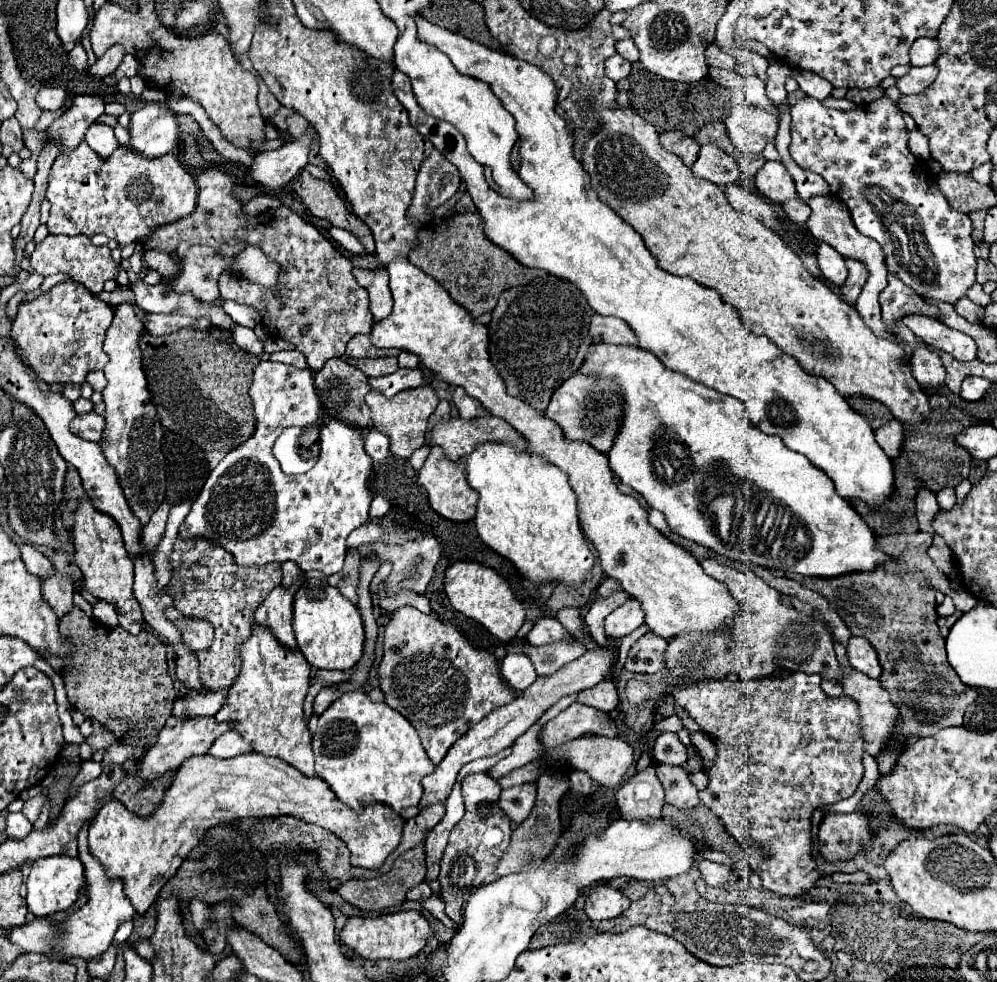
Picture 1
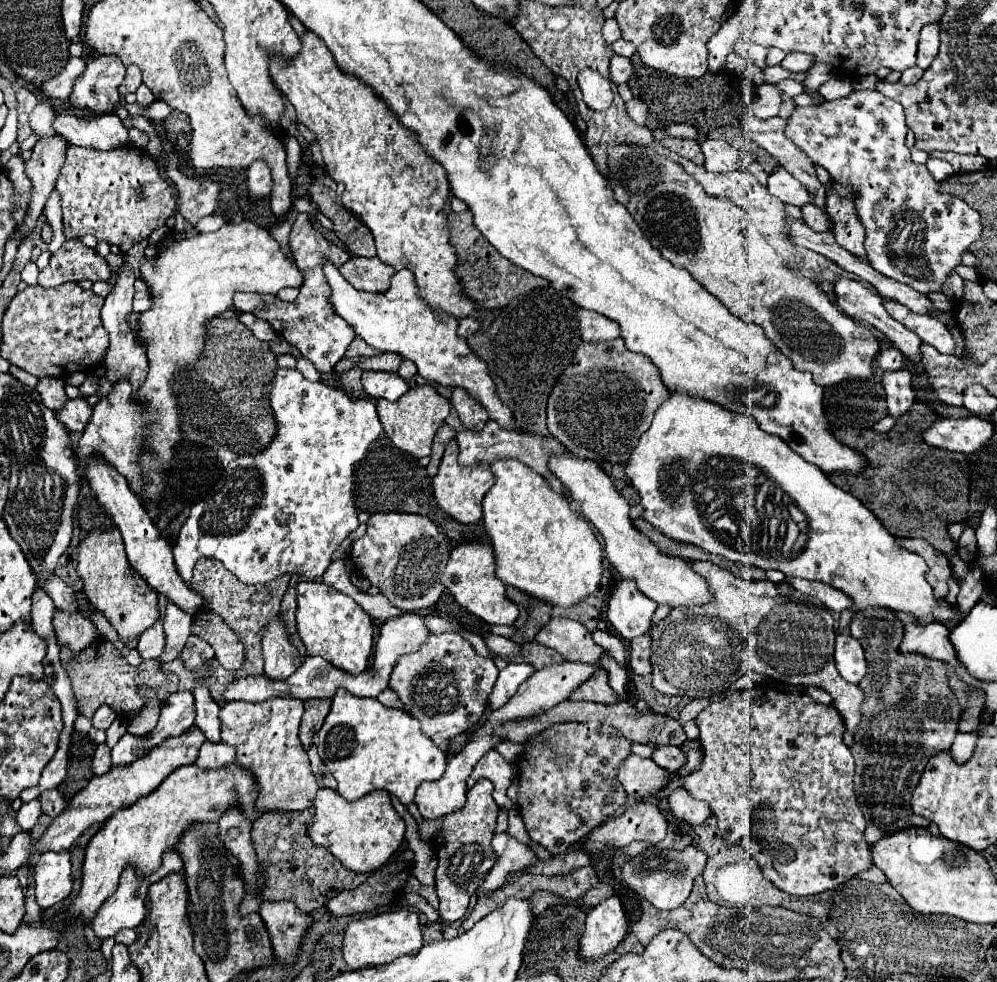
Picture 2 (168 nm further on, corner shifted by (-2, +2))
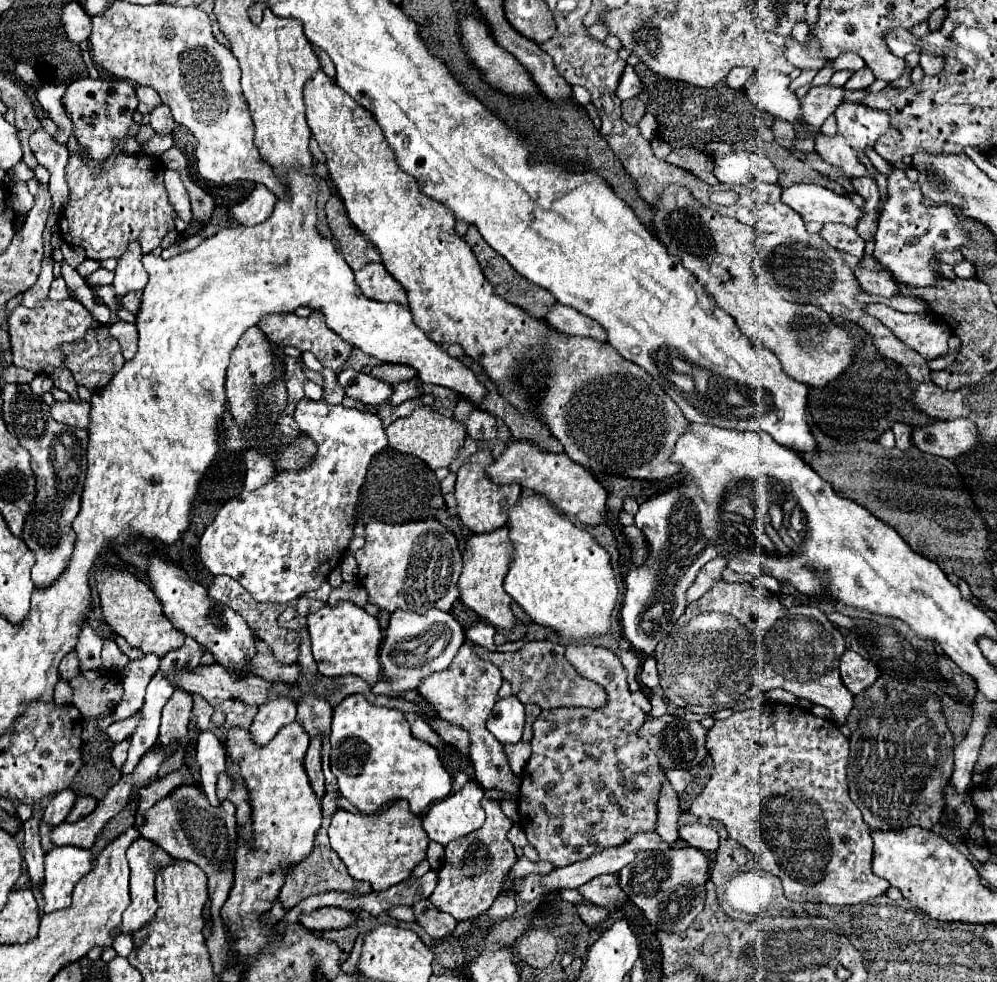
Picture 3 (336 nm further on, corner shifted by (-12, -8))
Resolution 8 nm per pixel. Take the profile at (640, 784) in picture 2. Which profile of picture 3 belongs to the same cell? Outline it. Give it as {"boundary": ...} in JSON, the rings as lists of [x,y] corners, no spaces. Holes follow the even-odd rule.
{"boundary":[[[768,702],[762,708],[716,720],[706,746],[714,760],[714,774],[688,810],[700,820],[722,822],[730,838],[748,848],[766,872],[782,880],[788,900],[846,906],[886,892],[888,880],[872,874],[872,832],[848,794],[850,746],[836,722],[818,718],[800,706]]]}

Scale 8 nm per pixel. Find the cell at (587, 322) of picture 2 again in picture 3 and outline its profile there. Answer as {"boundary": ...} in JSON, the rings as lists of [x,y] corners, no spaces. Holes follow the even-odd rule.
{"boundary":[[[554,304],[548,314],[546,314],[546,320],[556,326],[558,332],[564,332],[564,334],[570,334],[570,336],[582,336],[582,338],[594,338],[598,342],[606,342],[606,334],[604,334],[604,328],[594,322],[592,318],[580,314],[578,310],[570,308],[570,306],[564,306],[564,304]]]}

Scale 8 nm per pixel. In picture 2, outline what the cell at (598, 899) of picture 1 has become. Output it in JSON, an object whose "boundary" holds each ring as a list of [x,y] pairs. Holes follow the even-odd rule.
{"boundary":[[[616,896],[594,906],[586,916],[586,928],[580,936],[580,960],[598,960],[616,950],[628,932],[628,920]]]}

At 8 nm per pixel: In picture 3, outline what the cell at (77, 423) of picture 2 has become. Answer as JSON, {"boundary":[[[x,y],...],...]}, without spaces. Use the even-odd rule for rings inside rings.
{"boundary":[[[56,402],[52,406],[52,418],[76,428],[88,428],[90,404],[88,402]]]}

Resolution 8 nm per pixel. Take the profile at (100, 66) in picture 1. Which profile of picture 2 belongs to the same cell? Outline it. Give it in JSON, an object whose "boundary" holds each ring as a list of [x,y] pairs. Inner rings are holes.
{"boundary":[[[98,56],[86,64],[86,70],[74,80],[70,102],[74,108],[92,114],[114,112],[120,94],[118,88],[124,80],[126,66],[116,56]]]}

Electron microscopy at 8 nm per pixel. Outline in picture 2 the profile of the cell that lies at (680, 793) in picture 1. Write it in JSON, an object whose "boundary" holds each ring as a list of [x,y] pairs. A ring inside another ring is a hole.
{"boundary":[[[678,788],[676,792],[670,794],[668,804],[670,804],[672,814],[674,814],[678,820],[688,822],[690,826],[698,826],[698,824],[702,824],[702,822],[712,814],[706,802],[694,800],[694,798],[688,796],[688,792],[684,792],[682,788]]]}

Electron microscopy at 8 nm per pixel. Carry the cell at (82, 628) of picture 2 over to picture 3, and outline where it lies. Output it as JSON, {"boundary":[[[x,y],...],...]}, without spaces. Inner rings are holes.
{"boundary":[[[72,650],[60,662],[60,676],[64,680],[70,680],[72,676],[78,676],[78,674],[80,674],[80,660],[76,658],[76,650]]]}

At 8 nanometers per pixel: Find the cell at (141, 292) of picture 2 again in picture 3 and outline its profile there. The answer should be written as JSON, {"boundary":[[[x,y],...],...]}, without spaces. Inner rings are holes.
{"boundary":[[[130,292],[128,296],[124,296],[124,308],[128,310],[128,312],[132,312],[132,314],[138,314],[138,310],[140,310],[140,296],[142,296],[142,292]]]}

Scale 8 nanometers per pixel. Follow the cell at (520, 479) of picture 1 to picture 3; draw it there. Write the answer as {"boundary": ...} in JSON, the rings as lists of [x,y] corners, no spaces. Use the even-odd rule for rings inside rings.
{"boundary":[[[522,490],[518,502],[508,510],[508,530],[514,554],[504,578],[504,590],[522,606],[522,610],[534,622],[556,630],[558,634],[570,638],[570,642],[604,634],[610,626],[610,614],[616,604],[618,588],[612,574],[610,554],[590,536],[590,532],[572,524],[566,514],[562,514],[552,502],[548,504],[548,500],[534,490]]]}

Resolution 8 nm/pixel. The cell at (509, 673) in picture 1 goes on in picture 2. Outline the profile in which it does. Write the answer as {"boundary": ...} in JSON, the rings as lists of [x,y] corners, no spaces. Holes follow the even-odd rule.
{"boundary":[[[508,664],[500,672],[500,676],[498,676],[498,680],[488,696],[488,708],[490,710],[502,708],[516,694],[518,686],[532,674],[534,674],[532,664]]]}

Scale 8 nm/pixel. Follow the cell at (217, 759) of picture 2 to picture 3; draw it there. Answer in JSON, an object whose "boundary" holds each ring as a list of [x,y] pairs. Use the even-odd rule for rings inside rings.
{"boundary":[[[202,732],[196,742],[196,760],[200,766],[200,786],[212,806],[218,806],[218,796],[216,796],[216,782],[218,776],[226,770],[224,766],[226,750],[220,744],[220,740],[212,732]]]}

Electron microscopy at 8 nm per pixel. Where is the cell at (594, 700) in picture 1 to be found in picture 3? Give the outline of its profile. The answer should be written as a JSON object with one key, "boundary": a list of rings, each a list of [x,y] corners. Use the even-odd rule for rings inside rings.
{"boundary":[[[526,642],[518,652],[510,654],[500,654],[500,652],[488,652],[480,648],[478,644],[474,646],[476,654],[480,658],[494,662],[494,666],[500,668],[504,680],[512,684],[512,692],[516,692],[518,700],[522,704],[538,704],[542,710],[550,708],[560,708],[560,706],[582,706],[582,708],[602,708],[608,702],[606,690],[580,676],[574,666],[566,660],[564,656],[564,646],[556,642]]]}

